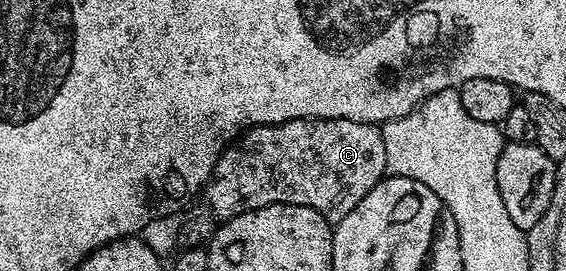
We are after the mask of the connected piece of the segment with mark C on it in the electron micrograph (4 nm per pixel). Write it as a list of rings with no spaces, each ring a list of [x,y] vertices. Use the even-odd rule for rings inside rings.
[[[292,119],[286,123],[268,123],[262,127],[250,127],[248,131],[238,135],[219,157],[213,174],[209,176],[209,181],[203,188],[203,196],[205,195],[204,202],[221,221],[248,211],[263,209],[267,205],[286,203],[315,209],[323,218],[329,220],[330,224],[336,225],[340,219],[347,217],[347,213],[351,213],[351,209],[355,209],[355,205],[359,205],[359,201],[363,201],[363,197],[367,197],[367,193],[371,193],[371,189],[375,189],[375,185],[386,175],[385,150],[380,126],[372,123],[353,123],[350,119]]]

